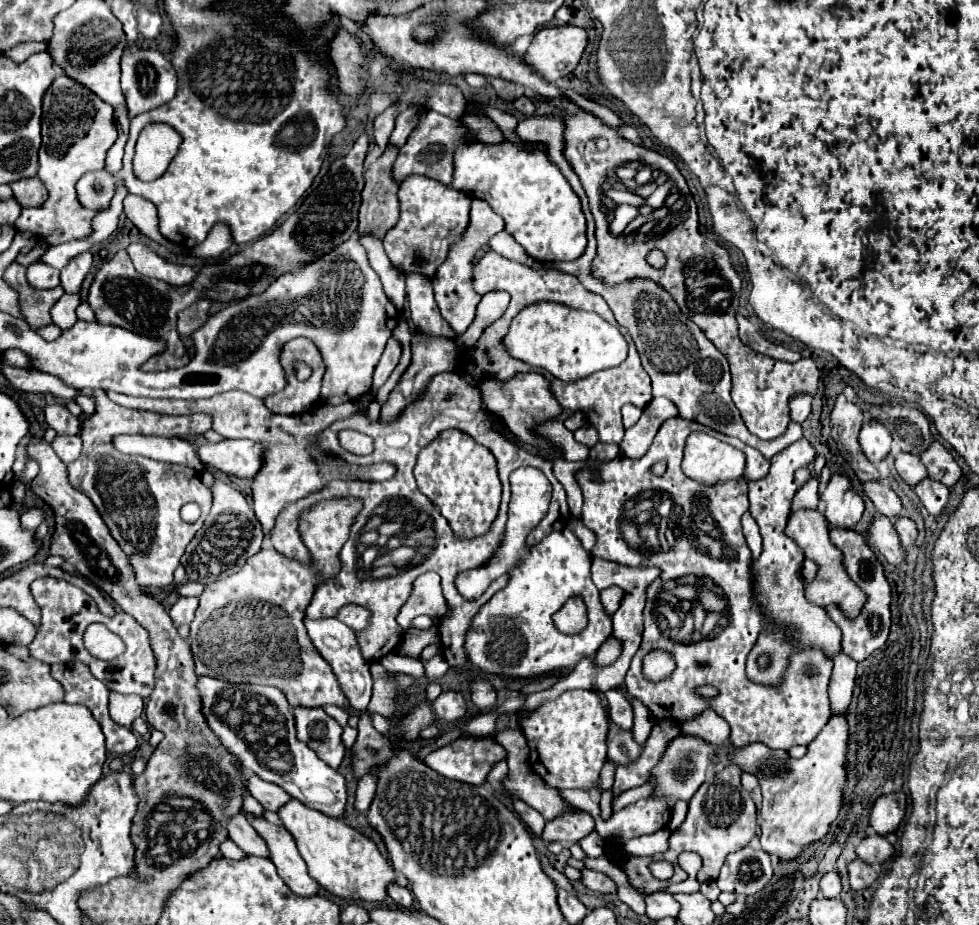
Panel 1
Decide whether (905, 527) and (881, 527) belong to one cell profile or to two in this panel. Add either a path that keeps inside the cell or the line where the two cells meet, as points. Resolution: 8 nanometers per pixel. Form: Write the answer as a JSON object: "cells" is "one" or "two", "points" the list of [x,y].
{"cells":"two","points":[[893,523],[896,532],[898,532],[899,534],[902,546],[906,549]]}

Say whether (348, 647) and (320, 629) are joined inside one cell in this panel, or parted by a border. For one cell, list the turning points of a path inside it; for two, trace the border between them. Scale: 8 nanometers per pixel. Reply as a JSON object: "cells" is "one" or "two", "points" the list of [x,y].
{"cells":"one","points":[[347,637]]}

